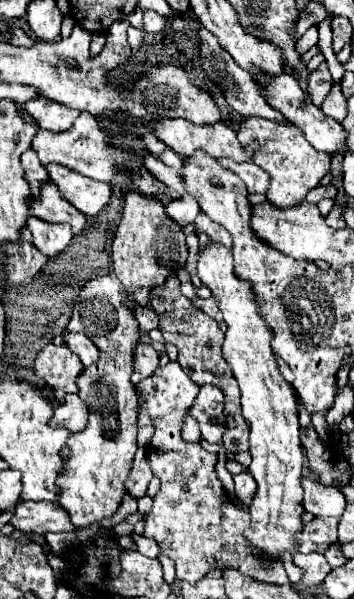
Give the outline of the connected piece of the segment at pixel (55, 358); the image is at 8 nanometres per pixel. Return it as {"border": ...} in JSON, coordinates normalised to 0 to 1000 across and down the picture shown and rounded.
{"border":[[[136,573],[96,603],[96,619],[113,629],[113,639],[147,649],[158,673],[175,673],[181,659],[220,653],[209,636],[232,616],[237,609],[220,593],[209,593],[186,576],[158,579]]]}

